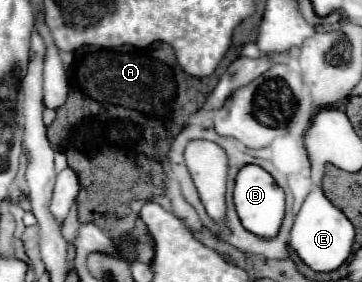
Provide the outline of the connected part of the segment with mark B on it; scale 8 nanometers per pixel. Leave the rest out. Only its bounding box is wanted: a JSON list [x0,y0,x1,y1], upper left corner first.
[233,164,285,240]

